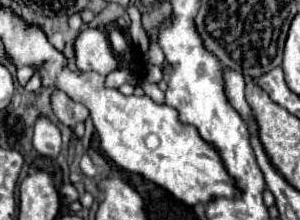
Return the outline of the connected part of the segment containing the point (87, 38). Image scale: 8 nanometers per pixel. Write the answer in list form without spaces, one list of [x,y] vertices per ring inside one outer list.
[[[93,27],[83,29],[77,35],[73,49],[75,49],[75,65],[79,71],[97,71],[101,75],[107,75],[117,67],[117,59],[109,45],[107,33],[99,29]]]

